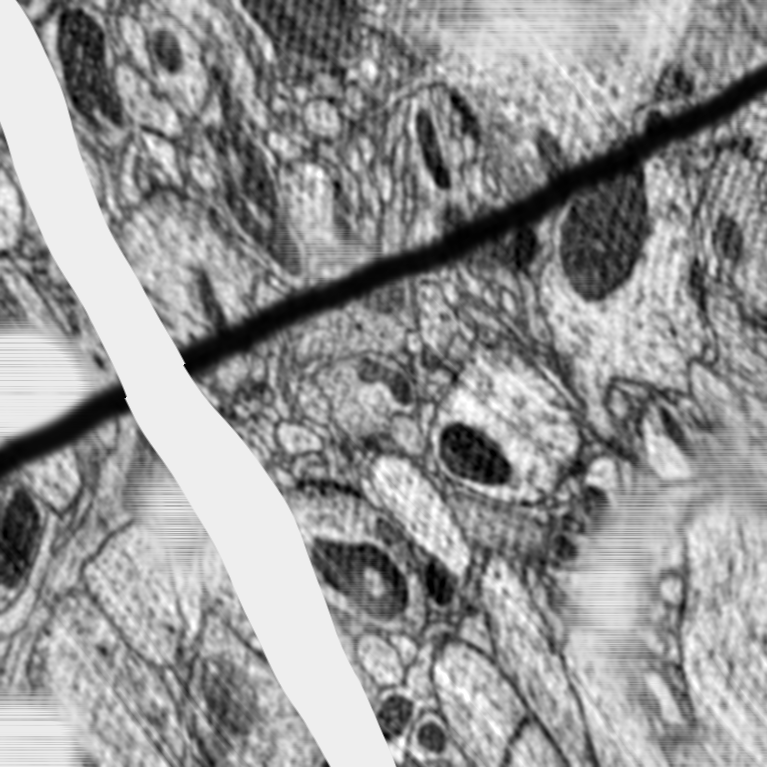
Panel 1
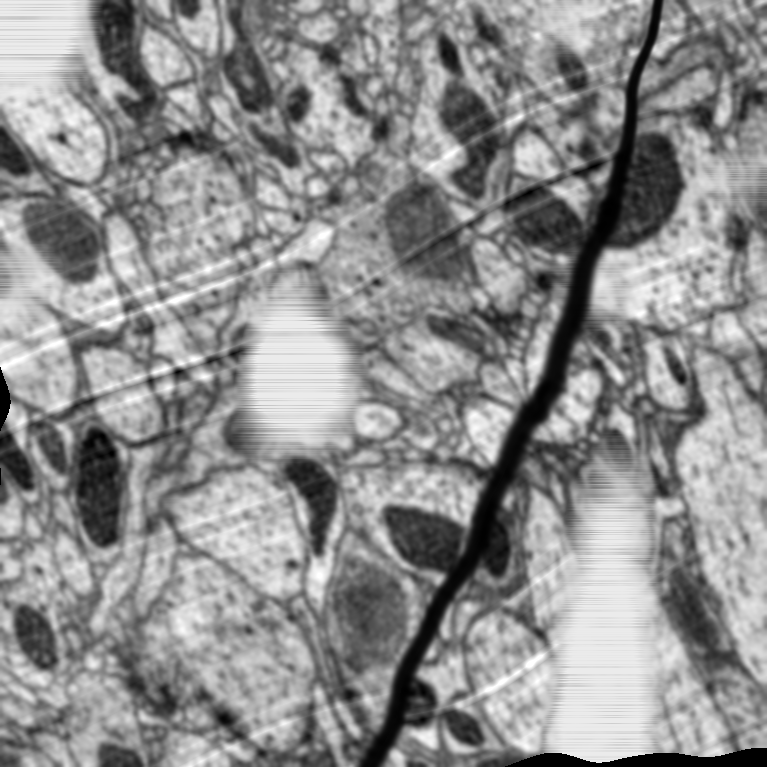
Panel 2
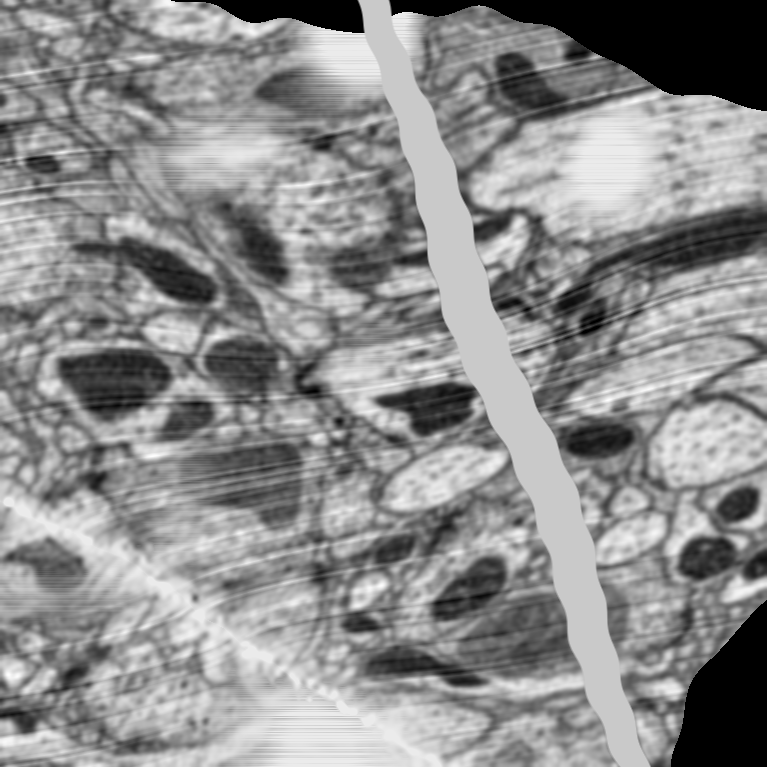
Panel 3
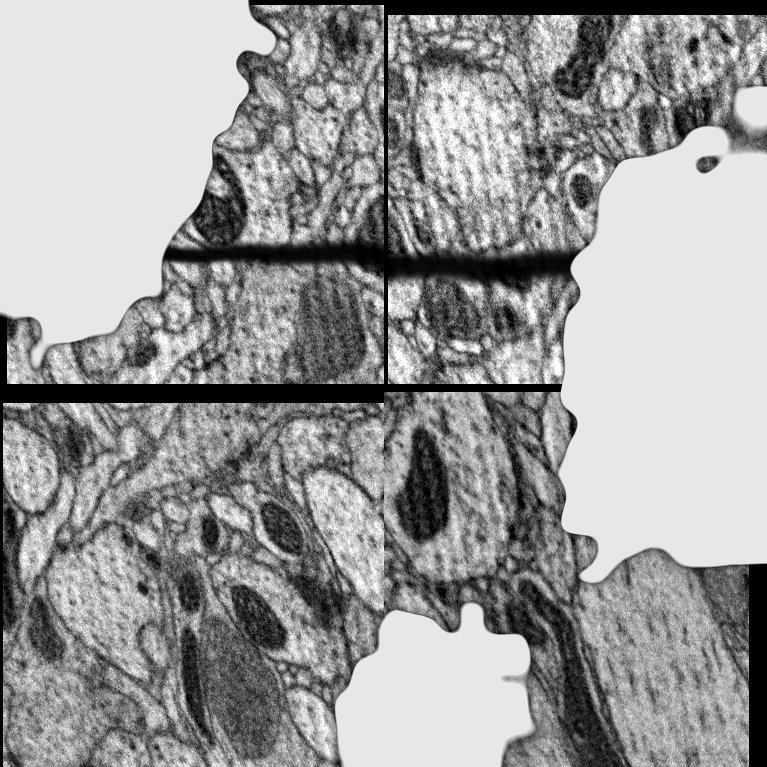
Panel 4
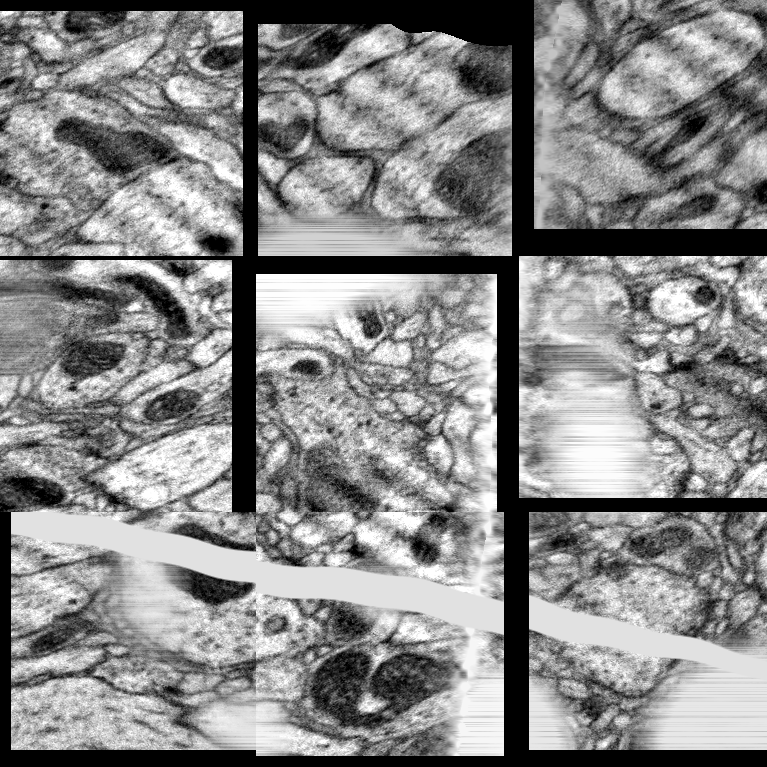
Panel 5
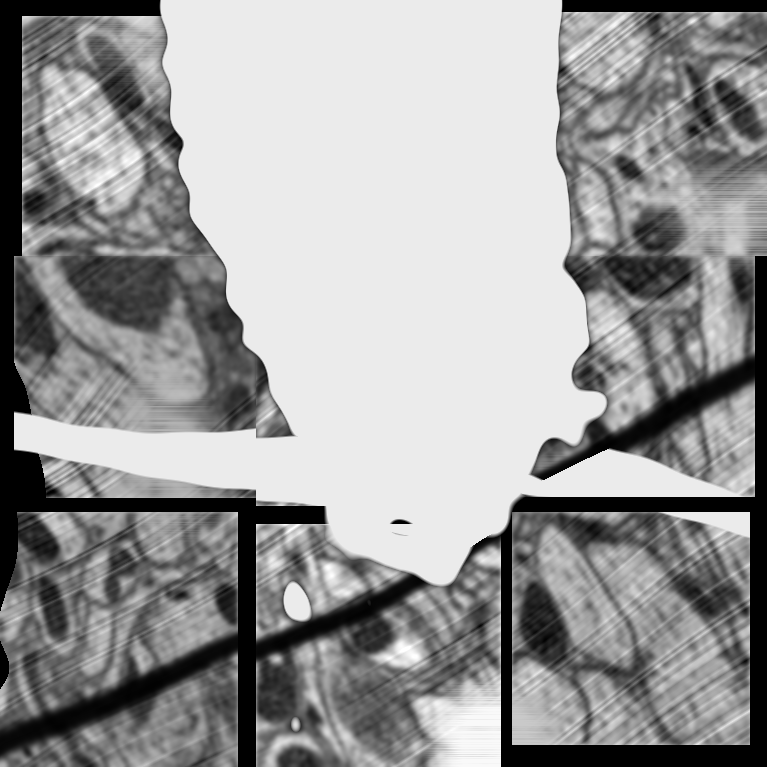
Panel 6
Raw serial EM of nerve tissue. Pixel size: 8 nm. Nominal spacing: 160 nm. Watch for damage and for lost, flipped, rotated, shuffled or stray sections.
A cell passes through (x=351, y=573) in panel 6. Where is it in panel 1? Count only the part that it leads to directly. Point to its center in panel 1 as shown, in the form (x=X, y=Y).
(x=295, y=439)

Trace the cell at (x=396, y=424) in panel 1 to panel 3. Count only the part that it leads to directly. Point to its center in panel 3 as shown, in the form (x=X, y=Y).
(x=386, y=460)

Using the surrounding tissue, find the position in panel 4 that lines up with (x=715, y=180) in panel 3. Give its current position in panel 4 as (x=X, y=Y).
(x=642, y=737)

